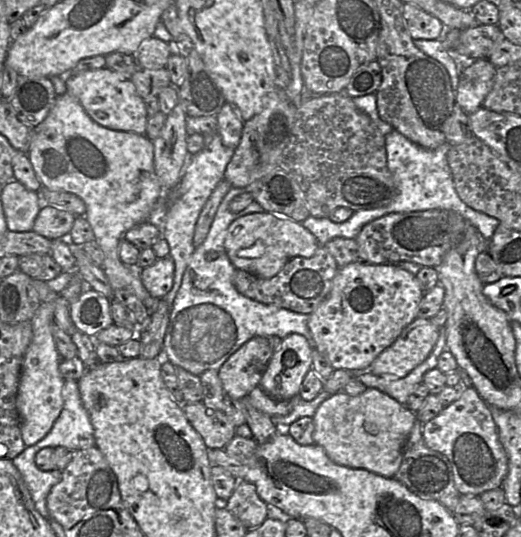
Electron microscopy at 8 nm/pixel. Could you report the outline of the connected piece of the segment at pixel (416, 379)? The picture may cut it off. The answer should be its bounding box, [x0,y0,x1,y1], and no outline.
[357,328,446,406]

